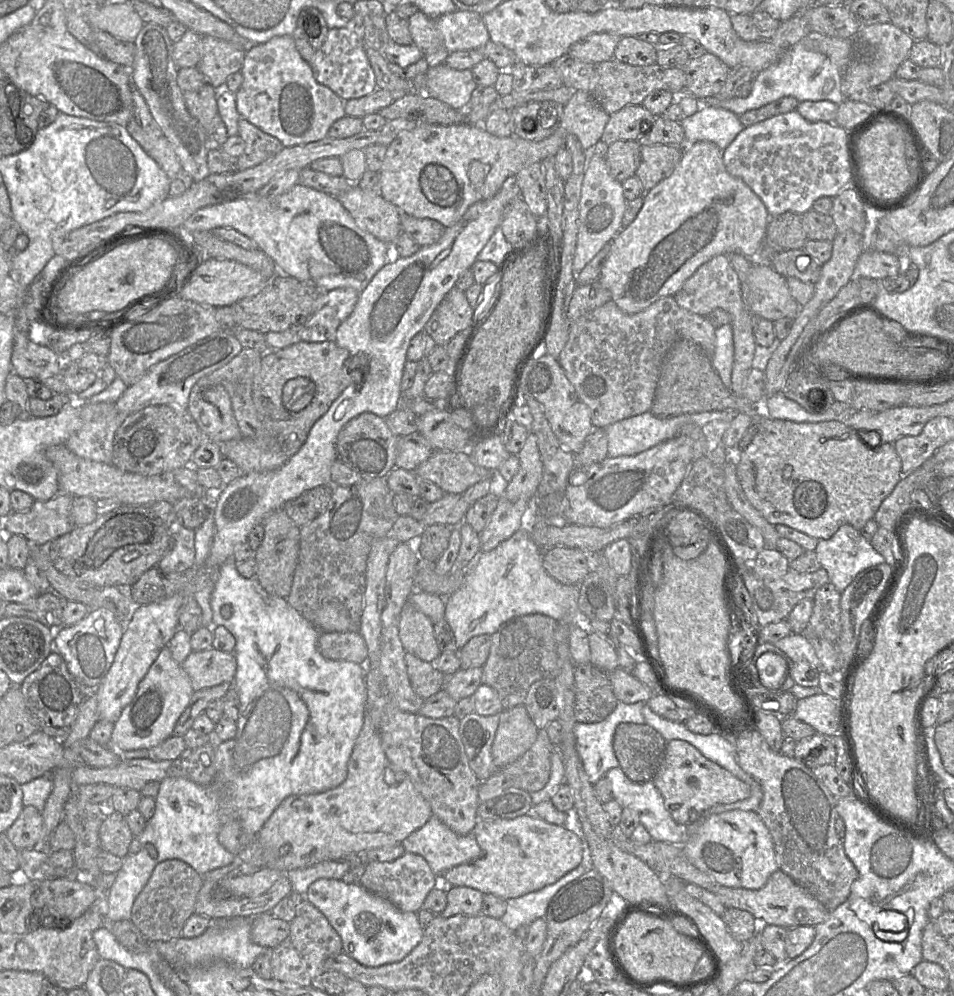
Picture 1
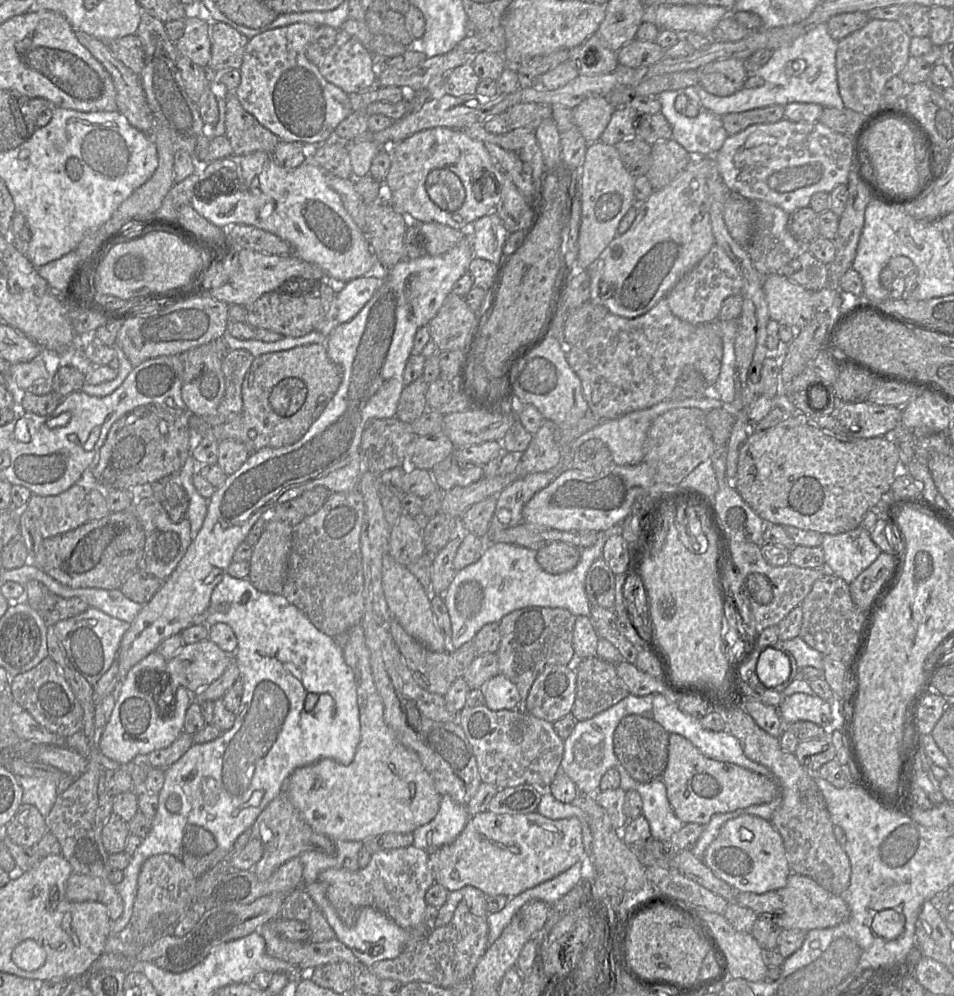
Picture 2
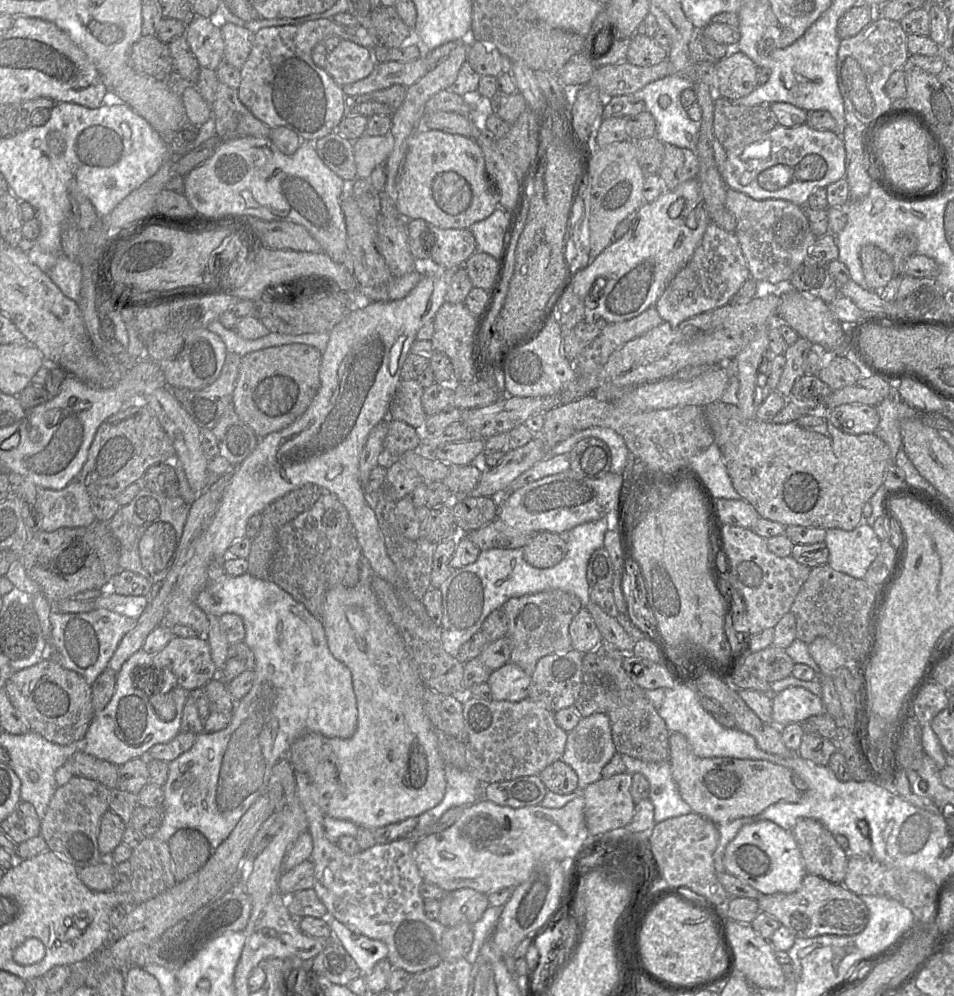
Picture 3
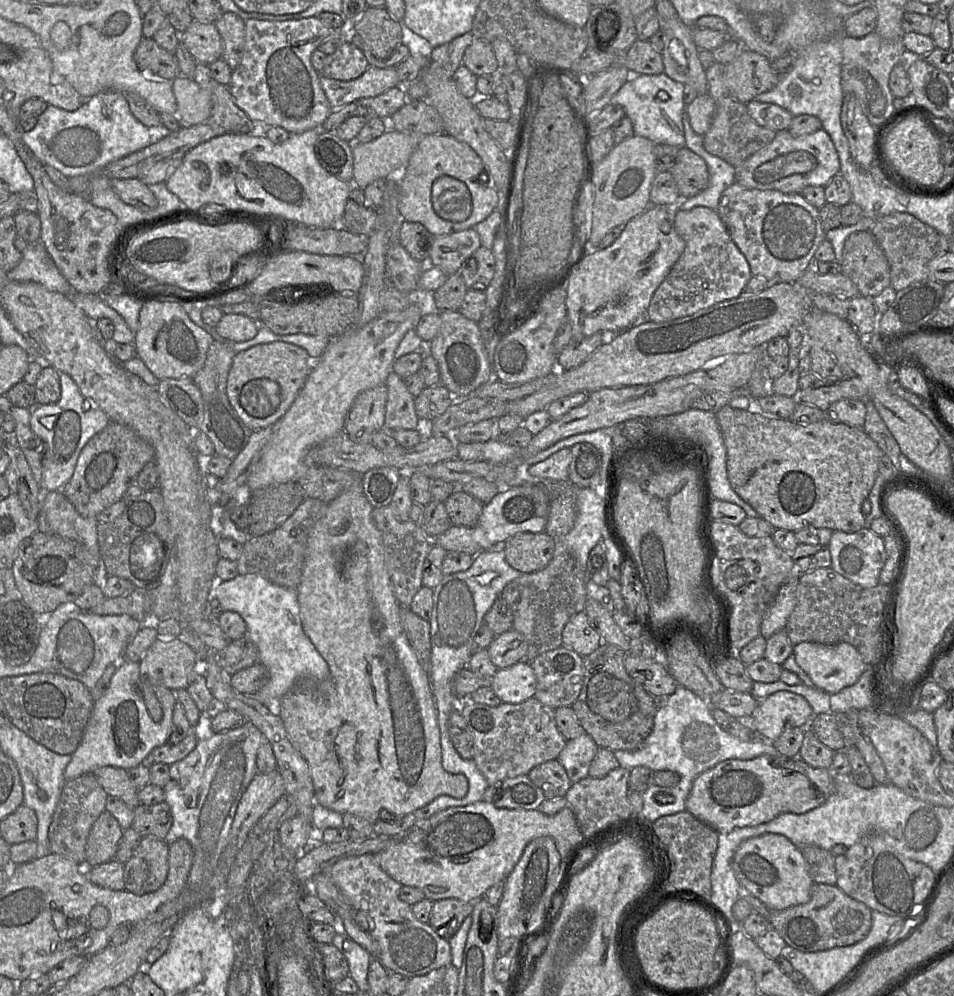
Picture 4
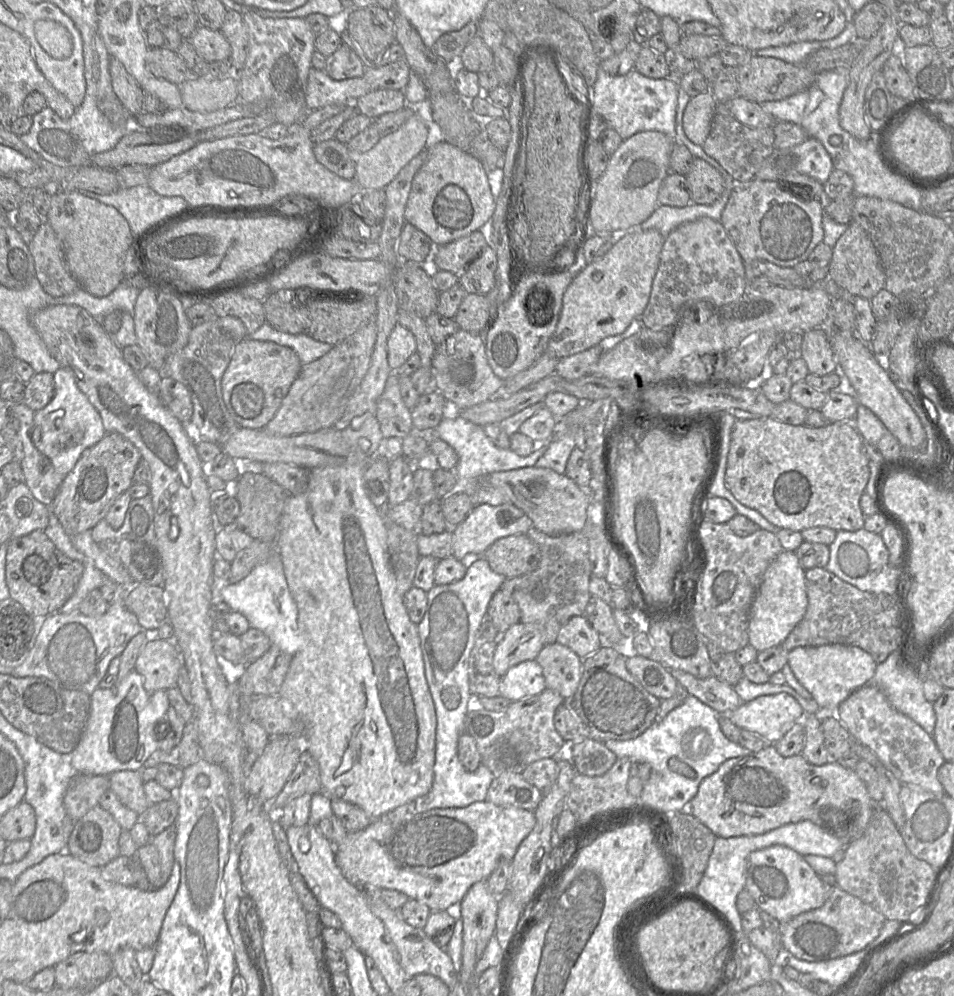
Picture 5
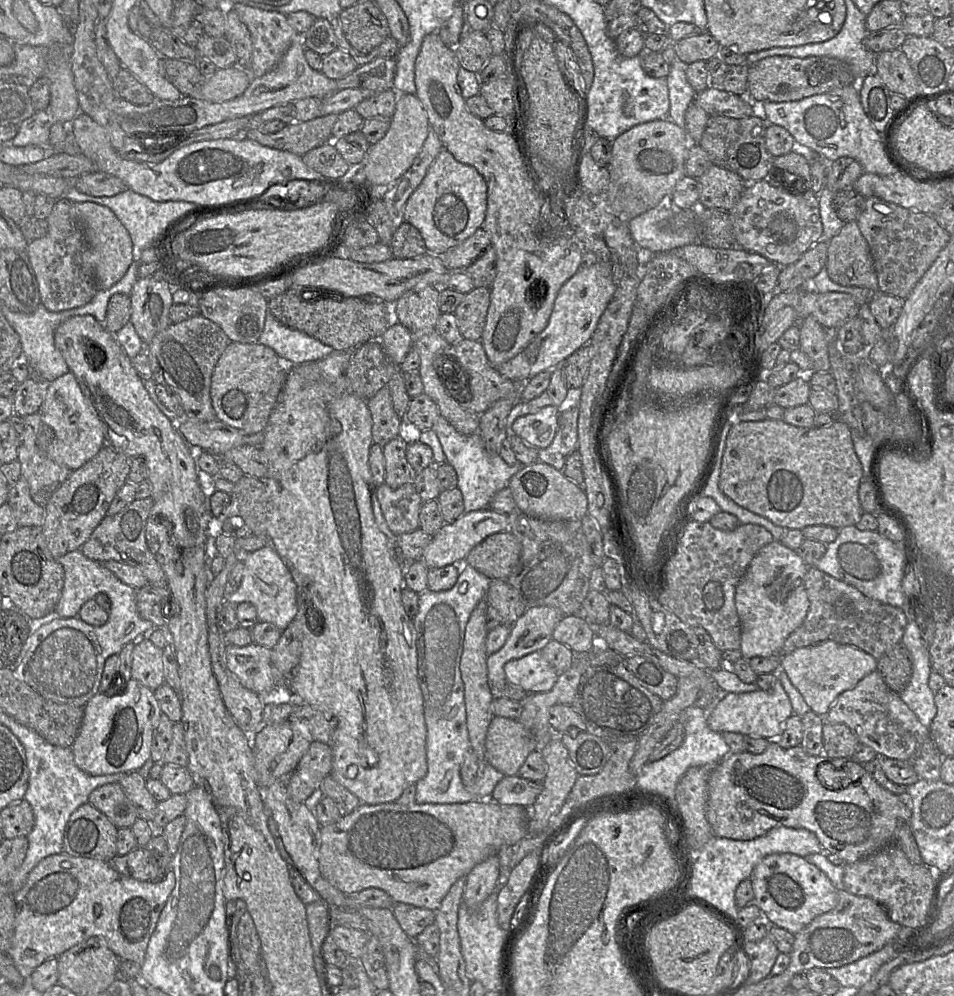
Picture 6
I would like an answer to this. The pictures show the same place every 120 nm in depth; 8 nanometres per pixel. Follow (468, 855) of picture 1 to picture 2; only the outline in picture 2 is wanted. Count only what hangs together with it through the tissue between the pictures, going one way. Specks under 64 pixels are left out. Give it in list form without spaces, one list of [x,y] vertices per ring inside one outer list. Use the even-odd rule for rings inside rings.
[[[449,795],[442,796],[436,816],[412,832],[412,845],[430,854],[454,842],[471,818],[466,806]]]

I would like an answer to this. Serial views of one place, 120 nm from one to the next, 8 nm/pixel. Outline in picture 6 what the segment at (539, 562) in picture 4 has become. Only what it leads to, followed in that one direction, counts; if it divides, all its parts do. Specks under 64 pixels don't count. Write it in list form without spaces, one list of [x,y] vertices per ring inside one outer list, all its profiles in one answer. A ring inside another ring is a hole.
[[[504,531],[485,538],[464,561],[490,580],[506,580],[517,566],[521,551],[518,538]]]

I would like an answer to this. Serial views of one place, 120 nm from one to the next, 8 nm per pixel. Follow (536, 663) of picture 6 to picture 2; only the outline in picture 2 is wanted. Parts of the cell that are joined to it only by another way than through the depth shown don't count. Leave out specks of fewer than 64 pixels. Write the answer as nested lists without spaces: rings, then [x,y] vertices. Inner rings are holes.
[[[498,674],[482,687],[485,704],[493,711],[511,710],[522,706],[522,699],[516,685],[506,676]]]

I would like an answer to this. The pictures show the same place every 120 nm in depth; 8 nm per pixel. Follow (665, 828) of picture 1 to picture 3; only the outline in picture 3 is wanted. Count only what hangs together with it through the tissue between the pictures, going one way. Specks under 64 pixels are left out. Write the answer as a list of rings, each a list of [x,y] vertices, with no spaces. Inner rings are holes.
[[[621,755],[622,761],[630,774],[642,773],[649,782],[649,800],[654,807],[654,822],[686,815],[692,812],[690,806],[682,799],[678,786],[672,775],[670,760],[660,763],[644,762],[639,759]]]

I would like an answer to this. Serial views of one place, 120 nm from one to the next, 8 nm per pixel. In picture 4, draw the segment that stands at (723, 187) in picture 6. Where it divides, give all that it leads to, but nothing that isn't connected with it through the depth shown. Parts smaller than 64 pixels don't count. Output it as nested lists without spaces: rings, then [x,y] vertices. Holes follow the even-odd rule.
[[[683,146],[679,148],[676,163],[670,169],[681,199],[693,197],[709,184],[709,171],[705,161]]]

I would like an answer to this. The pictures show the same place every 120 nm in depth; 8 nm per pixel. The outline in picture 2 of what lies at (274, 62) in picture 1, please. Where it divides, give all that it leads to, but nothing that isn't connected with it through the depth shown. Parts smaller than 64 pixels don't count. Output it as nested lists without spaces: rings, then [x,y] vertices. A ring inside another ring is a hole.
[[[293,23],[260,33],[248,41],[240,70],[241,81],[232,91],[242,107],[263,127],[275,134],[280,141],[300,142],[313,148],[334,138],[338,124],[352,112],[350,97],[339,87],[328,82],[318,67],[306,56],[307,45],[313,41],[317,26]]]

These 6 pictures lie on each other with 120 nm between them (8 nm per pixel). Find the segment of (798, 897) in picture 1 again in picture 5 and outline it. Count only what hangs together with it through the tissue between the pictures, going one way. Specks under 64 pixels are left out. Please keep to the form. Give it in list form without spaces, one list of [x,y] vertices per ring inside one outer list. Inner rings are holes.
[[[836,885],[828,887],[827,899],[820,908],[804,912],[788,922],[780,922],[781,946],[796,958],[807,962],[832,960],[863,950],[878,937],[885,920],[878,910]]]

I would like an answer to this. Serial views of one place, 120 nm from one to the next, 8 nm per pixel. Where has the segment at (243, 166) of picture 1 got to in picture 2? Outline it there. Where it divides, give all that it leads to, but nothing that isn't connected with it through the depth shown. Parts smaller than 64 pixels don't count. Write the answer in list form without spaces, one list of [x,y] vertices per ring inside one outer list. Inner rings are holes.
[[[229,93],[226,98],[225,136],[236,156],[258,151],[273,153],[280,142],[242,107],[234,93]]]

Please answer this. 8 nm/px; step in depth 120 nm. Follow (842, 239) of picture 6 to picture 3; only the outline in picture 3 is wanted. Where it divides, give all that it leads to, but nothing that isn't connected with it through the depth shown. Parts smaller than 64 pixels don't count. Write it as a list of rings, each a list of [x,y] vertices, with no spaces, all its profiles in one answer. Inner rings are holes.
[[[864,245],[860,249],[859,257],[869,289],[880,291],[895,276],[892,258],[879,247]]]

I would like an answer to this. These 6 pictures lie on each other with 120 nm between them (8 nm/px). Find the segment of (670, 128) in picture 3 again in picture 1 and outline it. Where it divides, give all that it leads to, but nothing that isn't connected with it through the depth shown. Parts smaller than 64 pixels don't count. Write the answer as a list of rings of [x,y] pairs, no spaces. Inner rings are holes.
[[[702,105],[691,116],[680,121],[685,134],[685,144],[708,141],[725,150],[745,128],[733,112],[711,105]]]

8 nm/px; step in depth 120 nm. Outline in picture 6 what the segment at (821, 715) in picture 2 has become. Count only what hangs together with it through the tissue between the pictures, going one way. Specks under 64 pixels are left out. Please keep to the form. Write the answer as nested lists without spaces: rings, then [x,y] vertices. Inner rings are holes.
[[[778,679],[774,687],[769,690],[723,694],[722,699],[706,712],[708,726],[715,732],[734,732],[744,736],[763,737],[770,743],[777,743],[777,738],[785,730],[787,720],[794,714],[789,696]]]

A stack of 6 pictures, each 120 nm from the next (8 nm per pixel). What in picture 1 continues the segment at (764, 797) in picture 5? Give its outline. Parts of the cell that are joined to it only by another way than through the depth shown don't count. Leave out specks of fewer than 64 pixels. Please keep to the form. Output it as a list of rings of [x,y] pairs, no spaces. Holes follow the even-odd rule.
[[[679,739],[667,742],[663,761],[652,781],[663,796],[666,809],[675,822],[682,827],[694,823],[705,810],[713,806],[734,803],[750,796],[750,787],[746,783],[725,768],[707,759],[696,747],[687,741]]]

